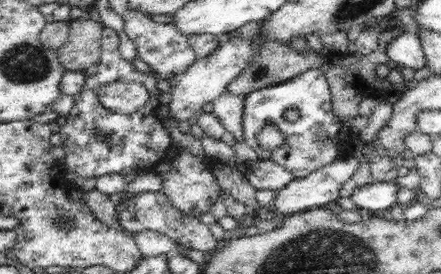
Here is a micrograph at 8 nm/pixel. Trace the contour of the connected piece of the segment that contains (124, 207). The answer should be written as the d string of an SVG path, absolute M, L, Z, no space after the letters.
M121 191L121 201L114 208L118 223L126 232L141 232L141 230L154 230L165 234L171 240L189 250L199 250L210 255L214 252L217 239L213 237L207 224L199 221L197 217L191 217L179 209L175 209L169 197L163 191L145 192L131 195L127 191Z

